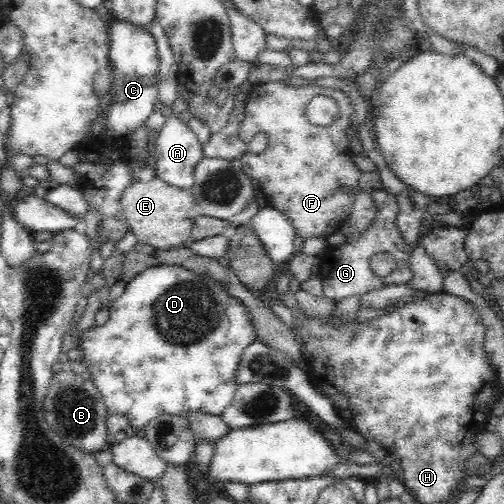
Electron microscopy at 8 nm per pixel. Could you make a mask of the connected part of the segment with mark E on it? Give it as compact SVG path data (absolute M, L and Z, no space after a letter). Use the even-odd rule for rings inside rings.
M158 177L148 182L135 181L122 193L121 215L137 242L145 242L162 250L188 245L194 220L200 216L189 189L176 188Z

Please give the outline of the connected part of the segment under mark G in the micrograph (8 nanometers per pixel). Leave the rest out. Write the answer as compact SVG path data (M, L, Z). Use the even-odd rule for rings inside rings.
M376 189L371 192L372 199L378 207L378 213L373 223L363 233L354 236L355 232L346 231L347 237L344 245L334 245L334 250L328 255L326 262L320 264L320 275L323 288L323 296L330 298L338 303L342 298L354 296L354 294L366 294L371 290L376 290L391 284L406 284L412 280L412 269L410 269L410 254L406 250L407 243L404 237L400 235L400 229L396 225L396 216L399 214L399 207L395 196L382 189ZM384 252L392 254L396 260L396 267L385 277L378 277L370 269L370 258L373 254Z

